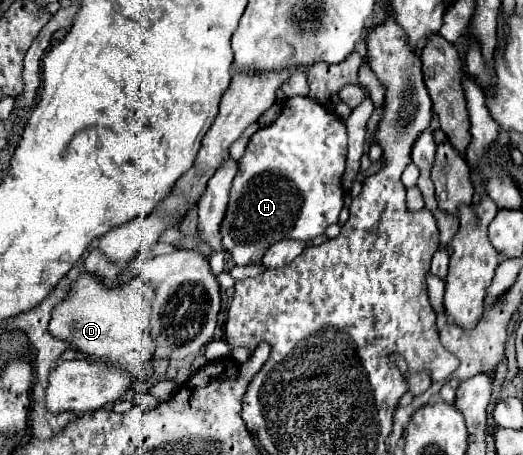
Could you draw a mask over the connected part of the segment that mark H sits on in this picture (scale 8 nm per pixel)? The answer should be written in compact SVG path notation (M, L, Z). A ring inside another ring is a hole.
M292 96L292 98L288 98L288 100L284 102L284 108L282 108L280 116L278 116L270 126L264 126L264 128L260 128L258 132L252 134L252 138L250 138L250 142L248 142L248 146L246 146L246 152L244 152L244 156L240 158L238 174L236 174L236 178L232 180L226 216L224 216L224 220L222 220L222 224L220 224L222 246L224 246L224 250L228 250L228 252L232 254L232 258L234 258L236 264L248 266L248 264L260 262L260 260L262 260L262 254L264 254L272 244L284 240L286 234L288 234L290 240L310 242L312 238L324 234L326 226L338 222L338 214L340 214L340 210L342 210L342 206L344 206L344 188L342 188L340 180L342 180L342 174L344 174L344 162L346 162L346 142L348 142L348 136L346 136L346 126L344 126L344 122L342 122L336 114L332 114L324 104L320 104L318 100L314 100L314 98L310 98L310 96Z

